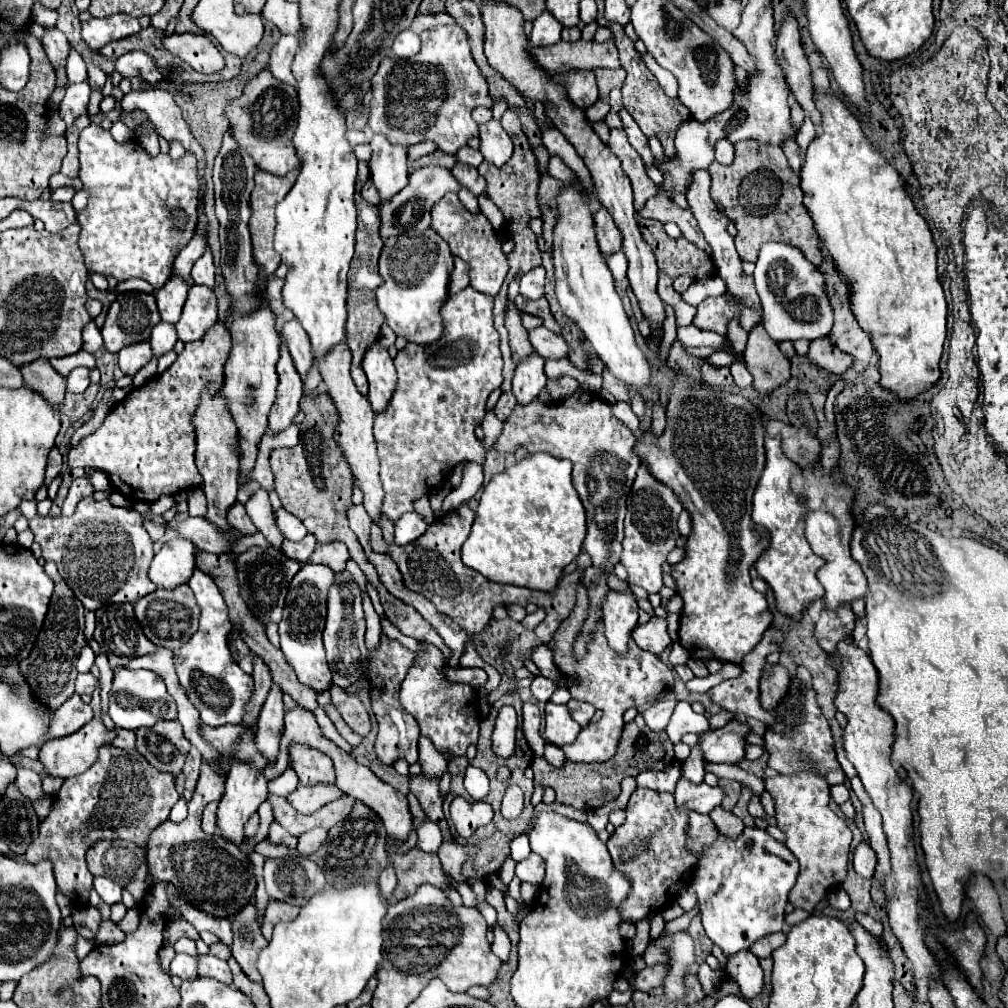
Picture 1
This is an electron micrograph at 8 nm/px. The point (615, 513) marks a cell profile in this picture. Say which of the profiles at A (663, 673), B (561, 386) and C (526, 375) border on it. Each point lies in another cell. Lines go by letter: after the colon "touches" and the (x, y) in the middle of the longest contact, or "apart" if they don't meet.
A: touches (582, 626)
B: touches (567, 397)
C: touches (527, 403)

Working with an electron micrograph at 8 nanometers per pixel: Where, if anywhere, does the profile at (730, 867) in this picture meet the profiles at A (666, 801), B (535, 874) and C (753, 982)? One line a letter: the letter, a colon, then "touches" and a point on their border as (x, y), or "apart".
A: touches (692, 872)
B: apart
C: touches (738, 952)

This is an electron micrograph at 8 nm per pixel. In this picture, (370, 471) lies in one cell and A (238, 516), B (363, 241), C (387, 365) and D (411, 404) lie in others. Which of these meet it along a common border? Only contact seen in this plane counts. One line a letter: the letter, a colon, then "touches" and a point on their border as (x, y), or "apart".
A: apart
B: touches (350, 352)
C: touches (370, 403)
D: touches (379, 464)

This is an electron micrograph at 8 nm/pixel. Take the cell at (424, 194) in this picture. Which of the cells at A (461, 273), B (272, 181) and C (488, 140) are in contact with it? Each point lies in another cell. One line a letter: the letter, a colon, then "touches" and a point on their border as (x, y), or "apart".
A: apart
B: apart
C: apart

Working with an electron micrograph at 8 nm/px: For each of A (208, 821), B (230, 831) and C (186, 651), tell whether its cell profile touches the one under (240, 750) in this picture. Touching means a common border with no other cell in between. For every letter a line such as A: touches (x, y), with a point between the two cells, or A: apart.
A: apart
B: touches (251, 762)
C: touches (218, 726)

